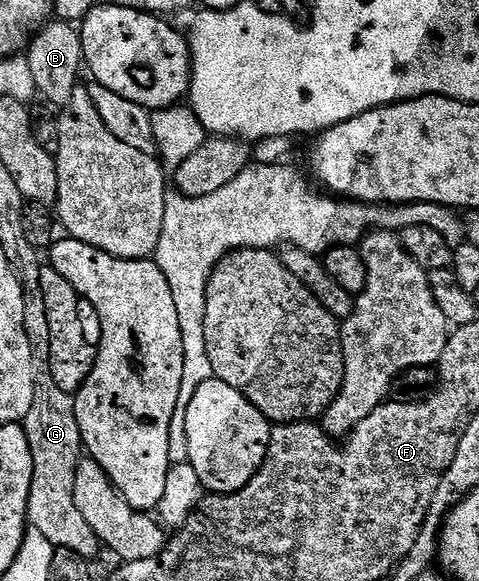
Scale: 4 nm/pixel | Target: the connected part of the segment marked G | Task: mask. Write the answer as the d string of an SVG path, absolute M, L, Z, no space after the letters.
M45 375L39 381L34 406L30 406L30 414L26 414L22 427L32 451L32 481L28 483L29 525L36 528L38 534L43 534L51 542L53 548L74 550L74 554L78 554L83 560L95 561L95 556L102 552L100 539L94 534L94 530L90 530L90 522L86 522L86 518L82 518L78 505L74 503L74 478L76 477L76 468L82 459L75 399L69 393L58 390L54 378Z

